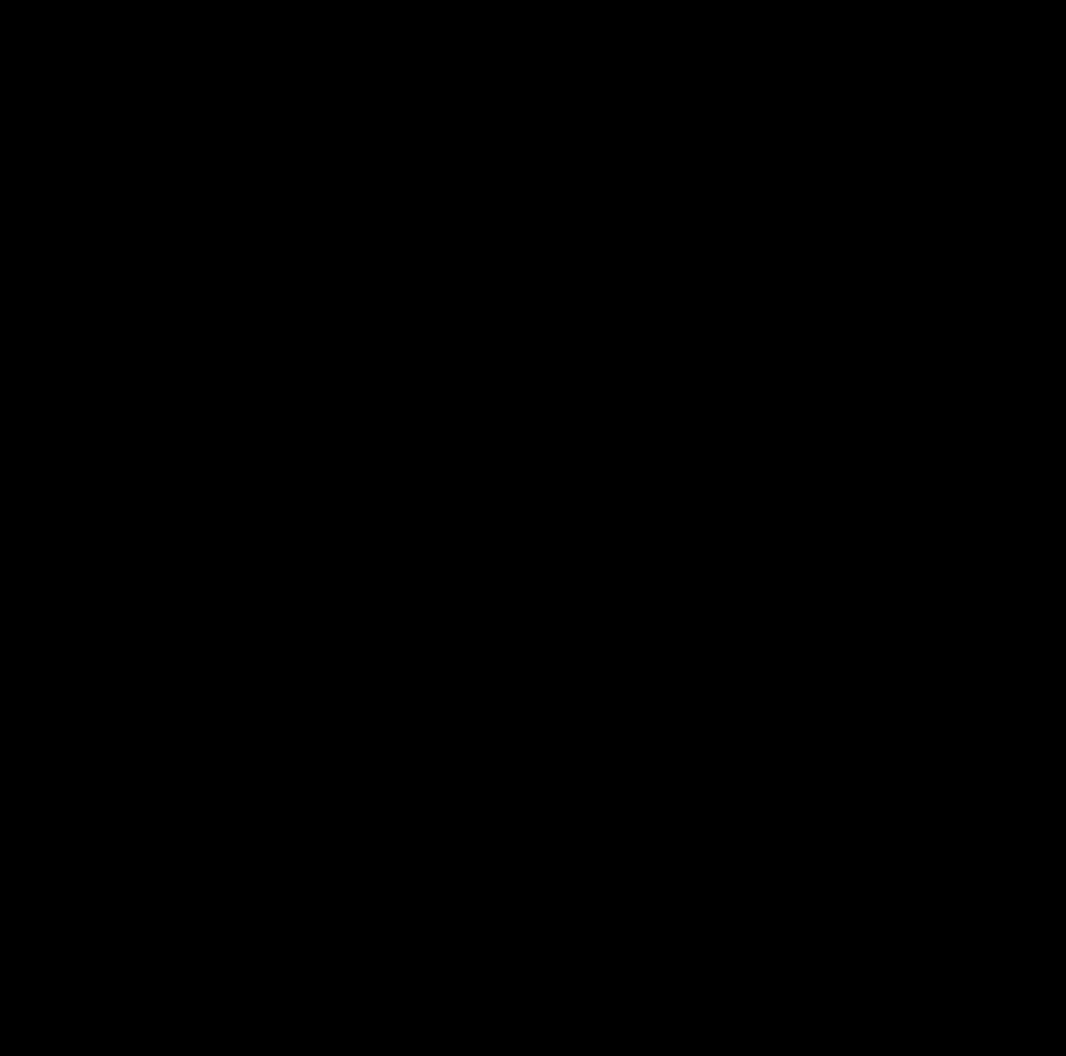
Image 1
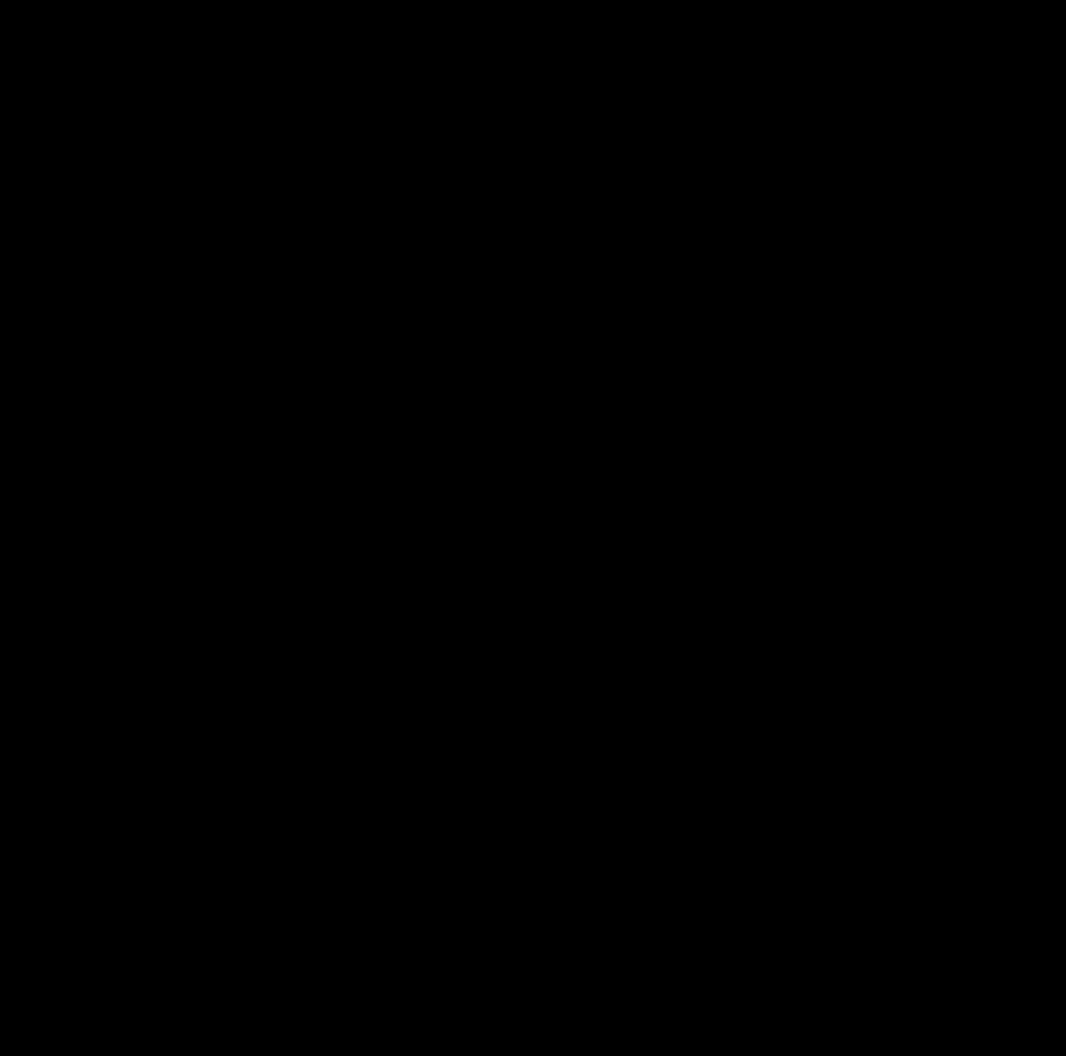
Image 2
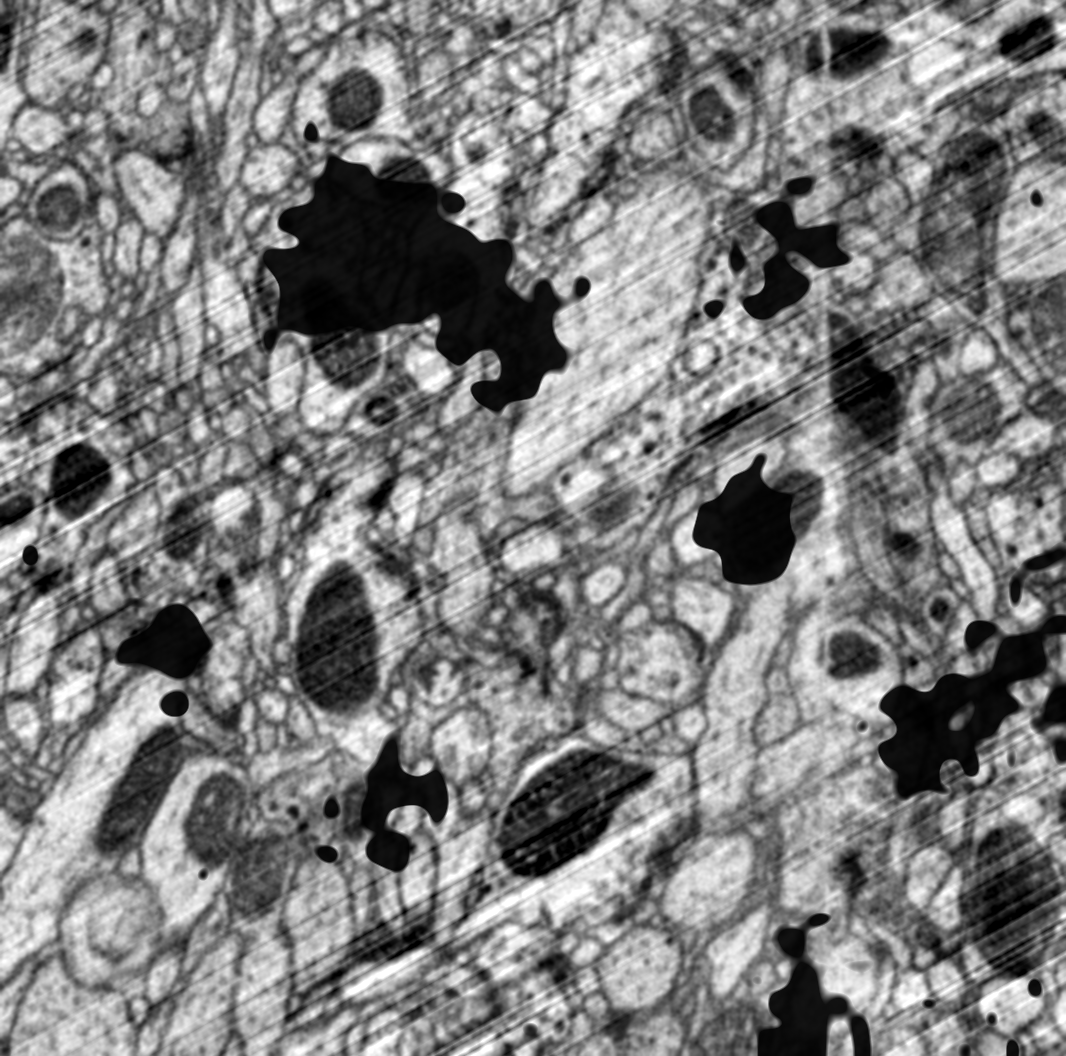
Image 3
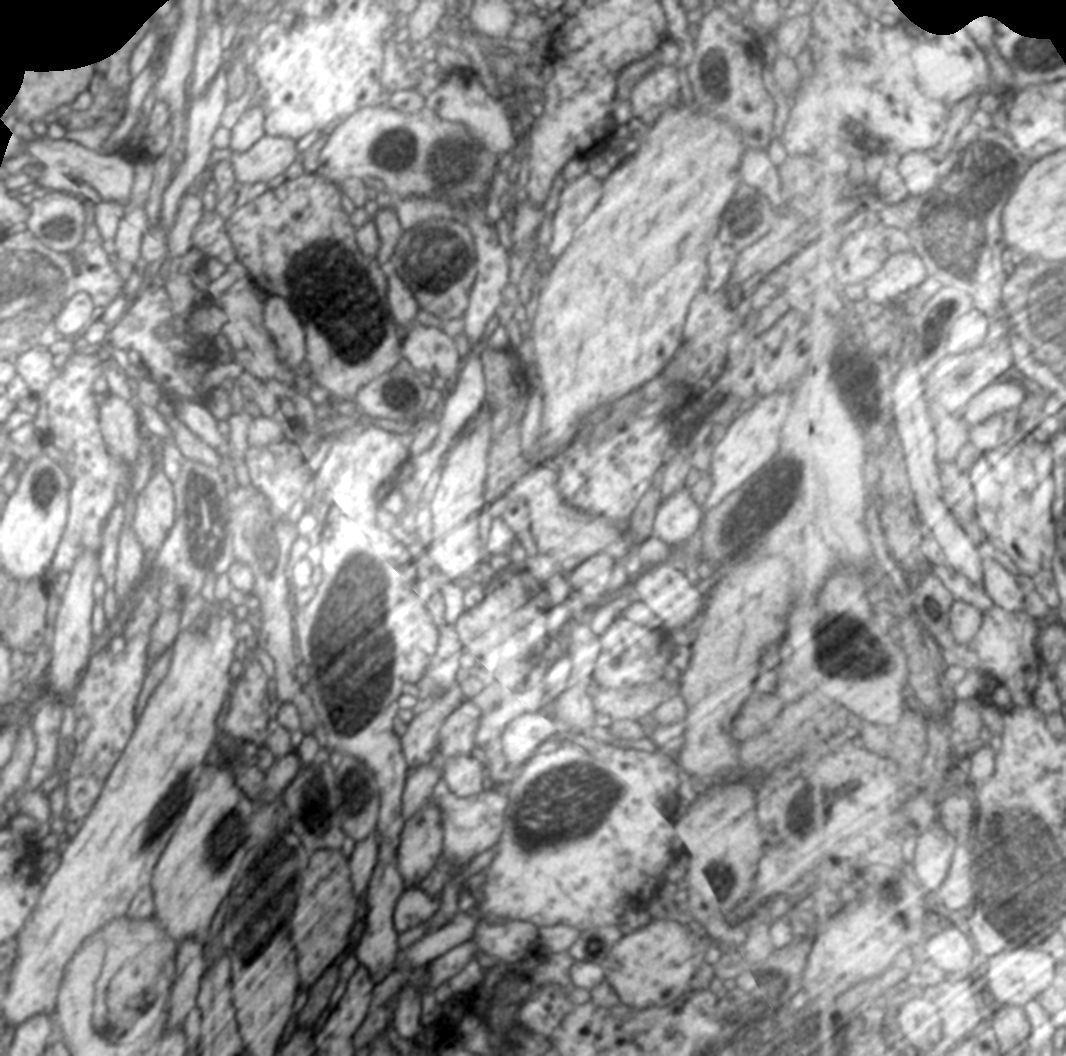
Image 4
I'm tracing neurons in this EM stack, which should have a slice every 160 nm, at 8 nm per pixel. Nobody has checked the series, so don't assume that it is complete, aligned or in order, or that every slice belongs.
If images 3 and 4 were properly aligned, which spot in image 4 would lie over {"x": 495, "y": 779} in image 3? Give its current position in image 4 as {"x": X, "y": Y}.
{"x": 490, "y": 782}

